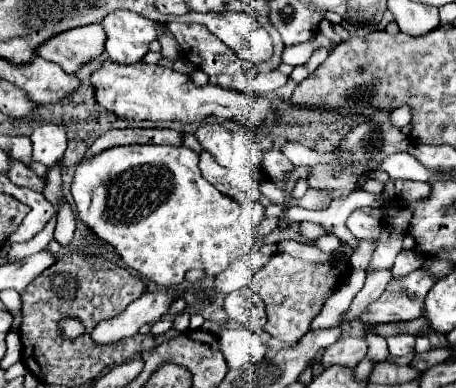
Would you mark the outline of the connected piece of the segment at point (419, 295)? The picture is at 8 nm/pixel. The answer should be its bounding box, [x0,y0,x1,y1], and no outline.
[359,270,437,324]

